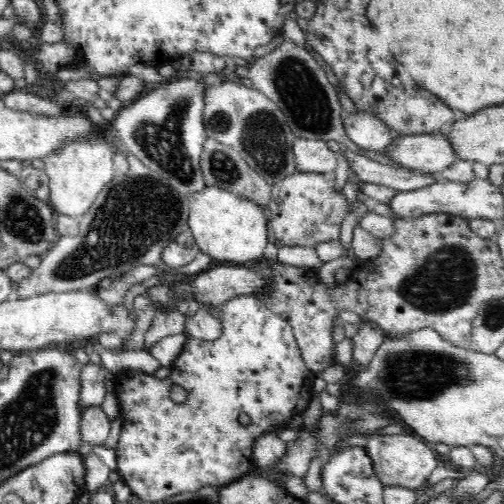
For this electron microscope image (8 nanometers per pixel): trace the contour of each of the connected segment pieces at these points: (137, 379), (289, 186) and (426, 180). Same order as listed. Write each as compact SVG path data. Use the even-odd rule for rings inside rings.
M238 295L234 299L227 300L221 304L218 310L218 319L221 321L222 332L216 340L204 340L190 337L186 339L184 349L170 366L170 374L161 383L154 374L147 374L140 371L140 374L125 374L122 370L114 380L114 388L119 399L120 411L123 415L123 431L119 434L116 451L116 461L118 461L118 474L120 478L128 484L133 492L134 498L146 502L160 502L168 497L182 494L183 492L194 492L204 485L224 486L232 480L248 474L254 470L257 464L253 455L255 440L264 433L274 432L278 428L285 426L285 422L292 417L302 415L306 406L310 404L313 390L312 383L315 379L313 373L304 362L301 351L296 344L296 337L290 324L286 320L272 312L260 299L252 295ZM173 384L182 386L187 391L185 403L174 403L169 397L169 389Z
M298 170L271 186L268 208L273 238L286 246L314 247L319 242L338 238L339 225L349 213L348 201L342 190L336 192L334 180L326 180L322 173Z
M346 150L346 155L351 172L355 172L356 178L359 178L361 182L381 184L399 192L410 192L410 190L424 188L443 180L440 175L434 178L432 173L414 173L408 169L395 168L353 151Z

